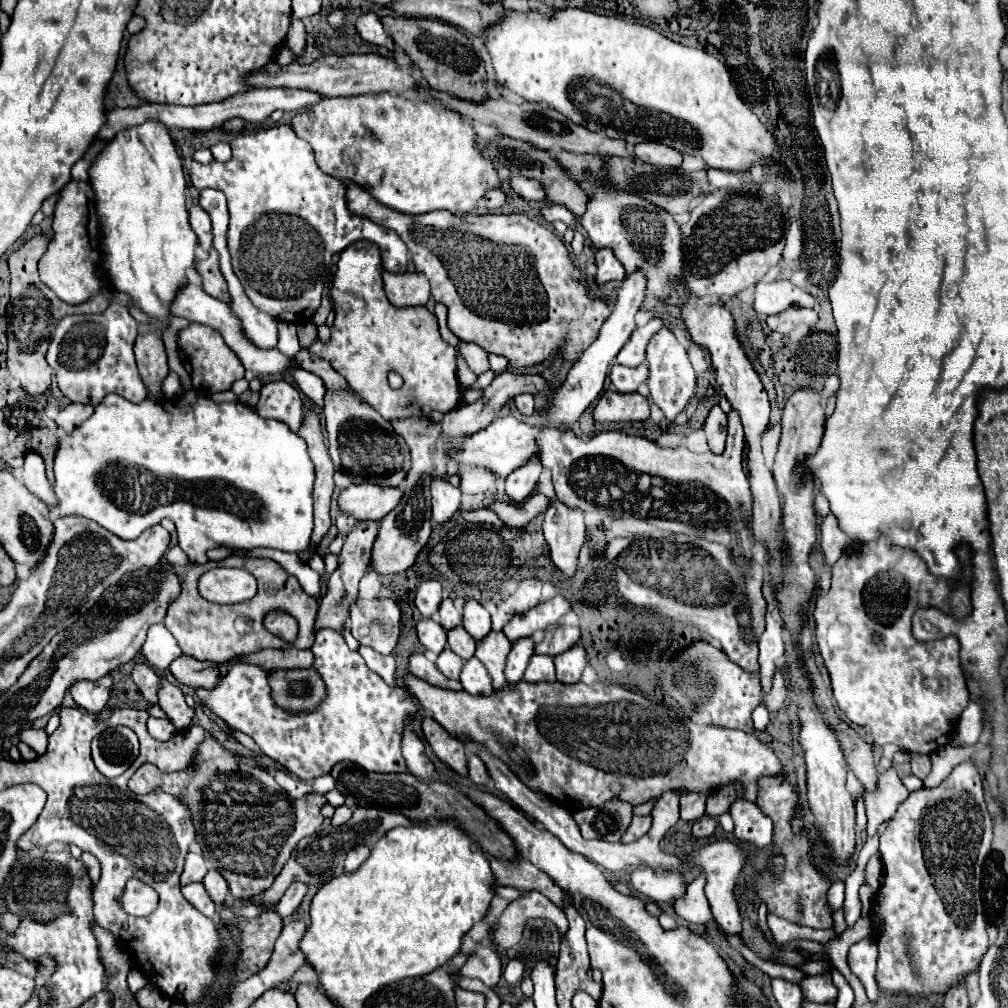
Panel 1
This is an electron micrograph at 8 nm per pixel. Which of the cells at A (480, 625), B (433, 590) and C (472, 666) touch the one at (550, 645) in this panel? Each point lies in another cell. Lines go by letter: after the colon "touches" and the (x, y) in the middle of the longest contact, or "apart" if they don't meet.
A: apart
B: apart
C: apart

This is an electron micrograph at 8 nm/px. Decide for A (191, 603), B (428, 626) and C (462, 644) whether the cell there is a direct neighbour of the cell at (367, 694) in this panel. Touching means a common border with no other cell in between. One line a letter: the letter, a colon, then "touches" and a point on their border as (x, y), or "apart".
A: touches (313, 639)
B: apart
C: apart

